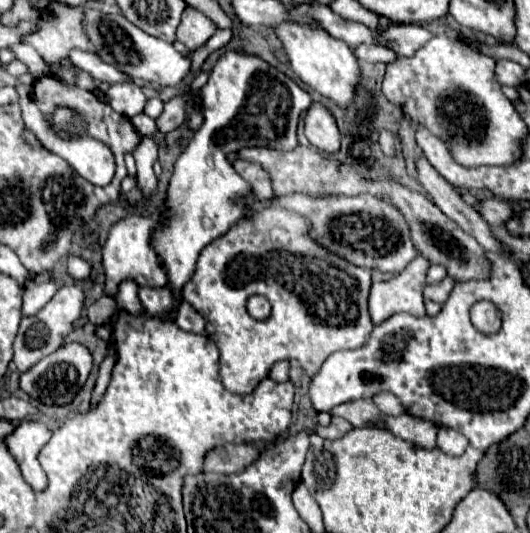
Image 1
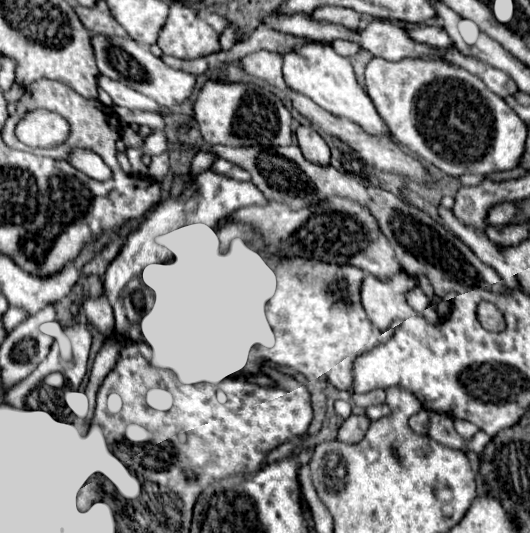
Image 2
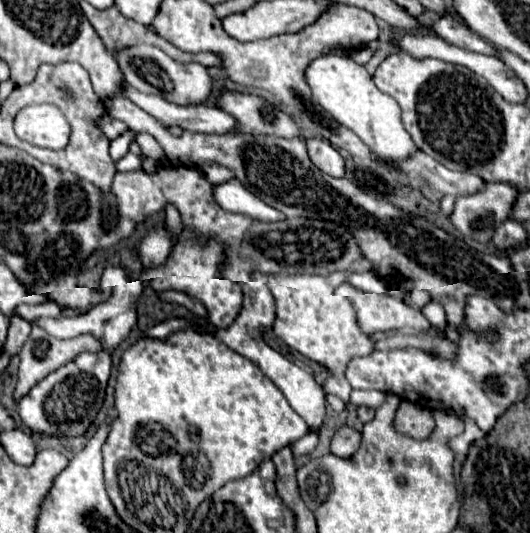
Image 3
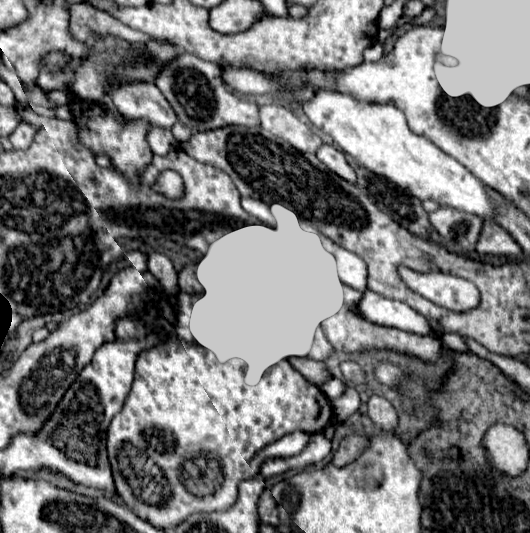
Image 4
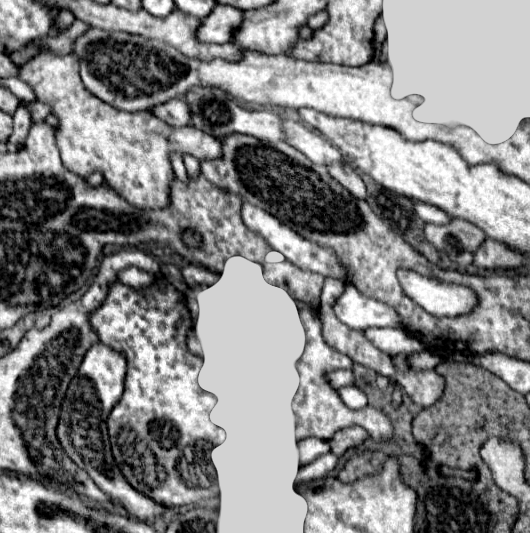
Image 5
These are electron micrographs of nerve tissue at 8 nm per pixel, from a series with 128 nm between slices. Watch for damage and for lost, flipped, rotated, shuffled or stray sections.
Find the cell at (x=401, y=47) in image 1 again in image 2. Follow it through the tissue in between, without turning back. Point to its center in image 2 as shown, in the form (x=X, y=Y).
(x=426, y=35)

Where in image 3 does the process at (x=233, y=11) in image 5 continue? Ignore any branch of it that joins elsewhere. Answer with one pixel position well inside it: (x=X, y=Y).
(x=289, y=15)

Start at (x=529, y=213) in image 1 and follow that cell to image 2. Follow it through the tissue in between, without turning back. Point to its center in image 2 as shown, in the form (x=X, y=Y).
(x=513, y=235)

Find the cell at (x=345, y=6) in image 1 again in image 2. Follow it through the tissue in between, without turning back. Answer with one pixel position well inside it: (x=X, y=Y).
(x=339, y=16)

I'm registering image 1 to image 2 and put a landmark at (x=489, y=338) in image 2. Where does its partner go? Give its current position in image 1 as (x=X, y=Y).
(x=481, y=341)

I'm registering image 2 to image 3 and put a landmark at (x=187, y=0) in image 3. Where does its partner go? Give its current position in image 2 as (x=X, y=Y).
(x=185, y=12)

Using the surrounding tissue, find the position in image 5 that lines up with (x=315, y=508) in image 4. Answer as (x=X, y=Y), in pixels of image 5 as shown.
(x=320, y=515)

